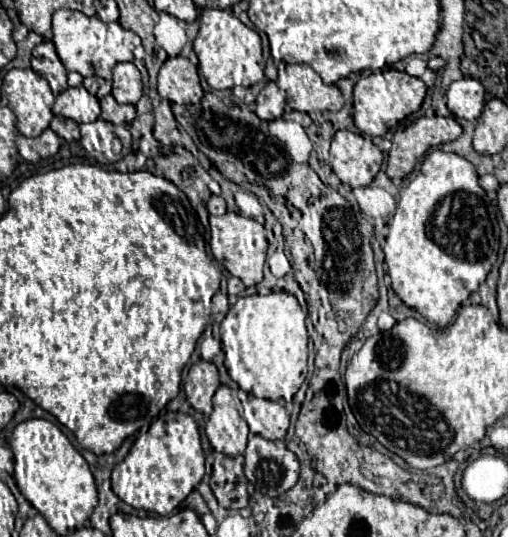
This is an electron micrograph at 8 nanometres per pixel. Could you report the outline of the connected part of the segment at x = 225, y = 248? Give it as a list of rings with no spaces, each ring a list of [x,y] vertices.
[[[227,211],[221,217],[209,217],[211,225],[211,253],[213,257],[237,279],[241,279],[247,287],[259,285],[263,281],[263,265],[267,253],[267,237],[265,227],[255,219],[247,219],[233,211]]]

